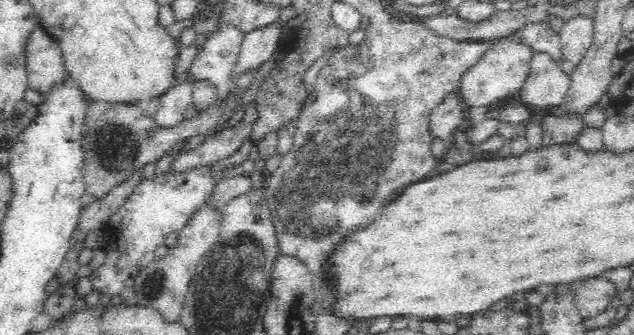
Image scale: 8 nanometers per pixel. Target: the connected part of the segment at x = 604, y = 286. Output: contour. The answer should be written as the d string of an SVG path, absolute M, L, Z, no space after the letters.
M600 276L578 282L572 292L577 309L583 319L603 313L618 294L615 285Z

